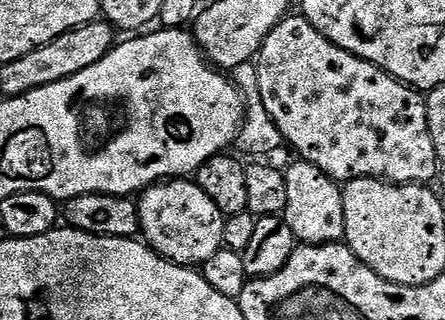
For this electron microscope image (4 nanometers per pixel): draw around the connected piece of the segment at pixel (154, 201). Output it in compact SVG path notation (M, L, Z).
M176 178L154 184L141 193L137 203L142 239L158 256L174 264L201 266L223 247L223 212L194 179Z

